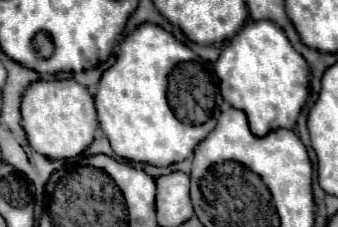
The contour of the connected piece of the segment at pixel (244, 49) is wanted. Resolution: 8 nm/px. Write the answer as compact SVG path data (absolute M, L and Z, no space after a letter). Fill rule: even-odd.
M248 21L242 31L222 47L214 71L220 79L222 97L246 113L256 137L264 137L272 129L296 127L302 105L308 99L310 69L278 25L272 25L272 21Z

